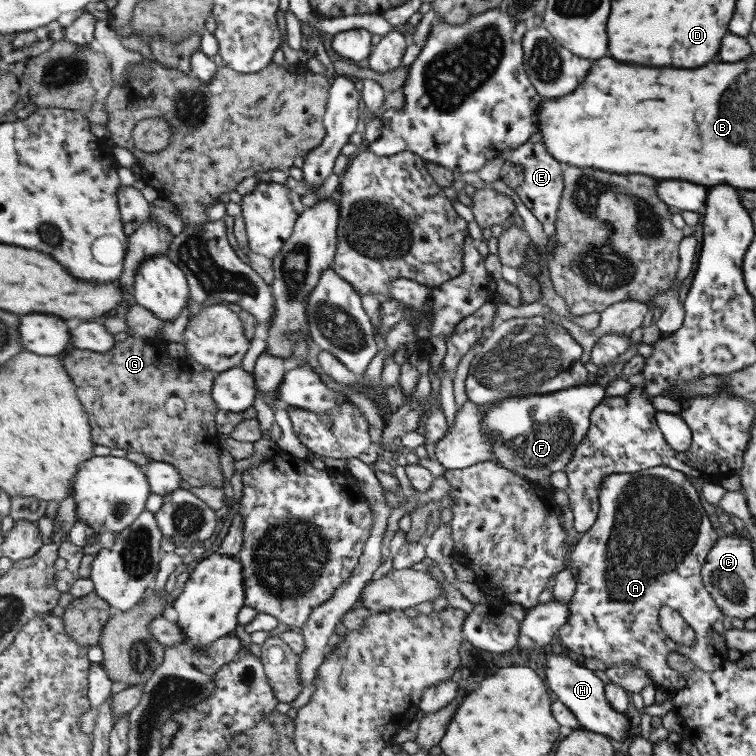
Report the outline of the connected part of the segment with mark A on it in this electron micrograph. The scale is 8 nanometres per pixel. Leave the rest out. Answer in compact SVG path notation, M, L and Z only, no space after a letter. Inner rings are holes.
M656 466L636 473L604 476L596 520L586 533L577 536L577 544L570 554L571 572L577 580L577 588L570 602L571 618L558 633L565 648L575 657L601 660L606 668L616 664L634 664L665 692L677 692L685 686L683 677L666 665L667 654L671 652L687 657L695 670L713 672L721 668L728 660L722 626L724 615L717 609L700 577L705 555L719 534L711 527L695 488L682 472L668 466ZM661 606L675 610L693 630L695 640L691 648L673 644L661 631L658 624Z

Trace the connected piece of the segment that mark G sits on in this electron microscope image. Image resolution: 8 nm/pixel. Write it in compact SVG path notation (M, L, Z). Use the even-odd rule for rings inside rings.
M131 335L124 341L117 341L114 349L107 352L81 350L74 346L65 350L62 357L65 368L77 385L77 394L80 395L85 412L92 422L92 438L96 444L110 449L123 448L128 452L139 452L152 461L172 464L179 469L192 488L223 488L223 468L219 460L223 446L219 442L221 432L216 423L220 409L212 395L218 373L210 369L193 372L182 362L169 356L167 344L167 341L157 336L143 339ZM173 396L181 398L185 408L180 414L169 416L165 406Z

